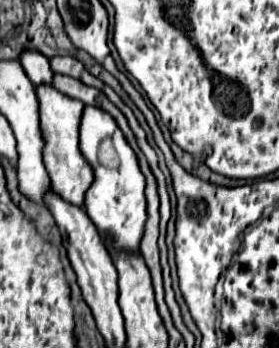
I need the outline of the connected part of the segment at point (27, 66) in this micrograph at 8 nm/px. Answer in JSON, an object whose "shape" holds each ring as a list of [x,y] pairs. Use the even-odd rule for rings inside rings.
{"shape":[[[23,50],[23,54],[19,56],[19,62],[21,62],[25,74],[29,76],[29,80],[35,86],[51,84],[53,70],[49,66],[49,60],[41,52],[37,52],[37,50]]]}

